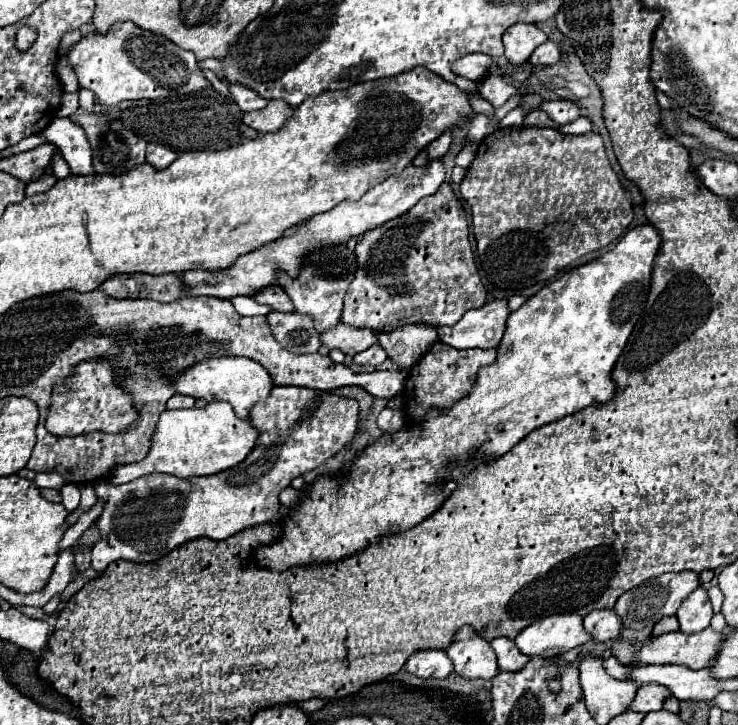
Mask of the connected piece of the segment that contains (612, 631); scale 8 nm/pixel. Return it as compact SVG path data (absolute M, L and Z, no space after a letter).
M594 610L584 618L586 630L596 642L608 642L622 634L622 620L614 610Z

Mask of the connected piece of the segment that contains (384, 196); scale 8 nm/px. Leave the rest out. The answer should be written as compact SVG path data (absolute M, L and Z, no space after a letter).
M430 162L430 166L424 166L424 168L408 166L406 170L402 170L402 174L390 176L382 184L370 188L360 200L340 202L334 210L330 210L326 214L316 214L314 218L310 218L310 222L298 226L286 238L280 238L278 242L270 242L270 244L254 250L254 254L246 254L246 258L238 258L238 262L234 262L234 270L230 270L230 274L206 274L206 270L190 270L190 272L182 274L180 280L182 280L184 292L188 296L214 296L214 298L222 298L222 300L232 300L236 296L254 296L256 292L260 292L268 286L276 286L278 272L284 272L290 278L298 278L304 258L308 254L312 254L320 248L346 244L350 238L358 240L368 230L378 228L390 220L406 214L420 198L434 194L440 188L440 184L444 182L444 176L446 176L446 170L444 170L442 162Z

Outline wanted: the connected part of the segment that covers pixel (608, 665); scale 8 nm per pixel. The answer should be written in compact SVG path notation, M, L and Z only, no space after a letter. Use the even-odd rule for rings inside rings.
M606 658L606 660L604 660L604 668L608 670L608 674L610 674L610 676L614 676L616 680L618 680L618 678L622 680L622 678L624 678L624 674L626 674L626 672L630 672L630 668L636 668L636 666L622 666L616 658Z

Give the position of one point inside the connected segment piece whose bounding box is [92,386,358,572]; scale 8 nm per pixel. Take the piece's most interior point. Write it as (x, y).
(300, 428)

